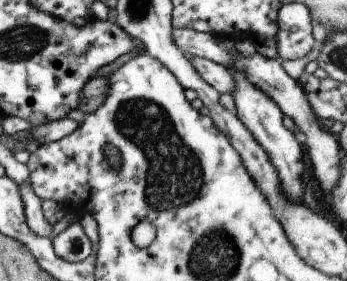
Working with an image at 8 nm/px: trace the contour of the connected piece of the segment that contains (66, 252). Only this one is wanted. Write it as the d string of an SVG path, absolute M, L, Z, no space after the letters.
M79 223L68 225L51 239L54 253L67 262L78 263L89 256L89 238L83 233Z

